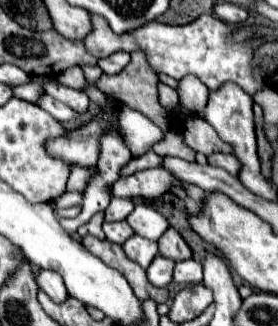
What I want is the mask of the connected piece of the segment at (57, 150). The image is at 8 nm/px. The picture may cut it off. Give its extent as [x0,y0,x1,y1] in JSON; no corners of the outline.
[46,109,118,167]

